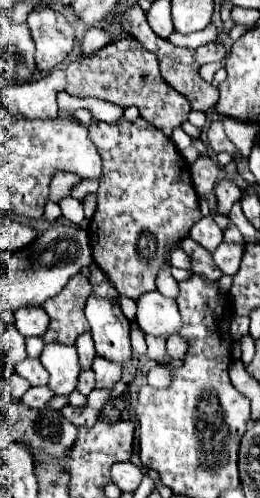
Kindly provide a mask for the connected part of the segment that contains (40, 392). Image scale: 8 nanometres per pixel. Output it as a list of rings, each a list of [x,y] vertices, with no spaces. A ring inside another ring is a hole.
[[[31,387],[31,389],[23,395],[21,403],[23,403],[25,407],[31,407],[31,409],[43,409],[45,403],[47,403],[51,397],[53,397],[53,393],[51,393],[49,387]]]

